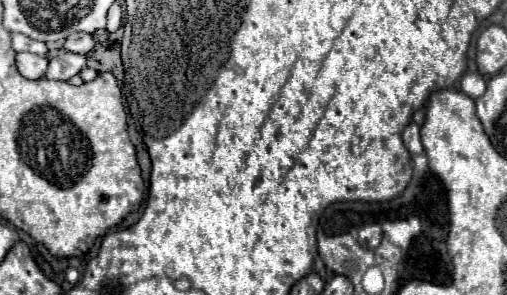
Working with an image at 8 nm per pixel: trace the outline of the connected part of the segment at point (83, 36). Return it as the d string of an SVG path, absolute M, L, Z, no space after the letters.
M74 32L64 40L64 50L76 52L76 54L88 54L94 50L94 46L96 46L94 38L86 32Z

